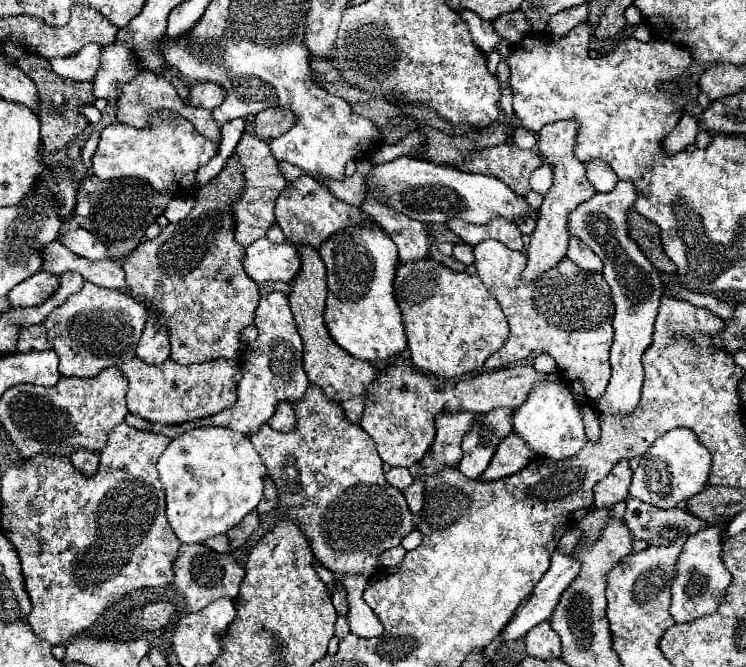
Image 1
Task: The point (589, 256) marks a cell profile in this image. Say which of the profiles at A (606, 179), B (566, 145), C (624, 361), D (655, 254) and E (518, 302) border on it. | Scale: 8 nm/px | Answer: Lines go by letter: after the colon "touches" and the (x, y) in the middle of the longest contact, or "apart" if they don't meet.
A: apart
B: touches (567, 247)
C: touches (592, 251)
D: apart
E: touches (580, 268)

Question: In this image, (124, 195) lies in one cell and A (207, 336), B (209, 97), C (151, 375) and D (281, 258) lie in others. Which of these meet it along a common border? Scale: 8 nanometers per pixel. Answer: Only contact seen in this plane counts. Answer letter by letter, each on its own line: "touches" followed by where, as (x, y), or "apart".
A: touches (135, 249)
B: apart
C: apart
D: apart

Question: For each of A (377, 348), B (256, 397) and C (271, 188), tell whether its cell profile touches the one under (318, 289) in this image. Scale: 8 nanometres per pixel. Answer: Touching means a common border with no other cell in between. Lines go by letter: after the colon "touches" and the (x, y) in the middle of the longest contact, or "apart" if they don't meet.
A: touches (323, 315)
B: touches (300, 337)
C: apart

